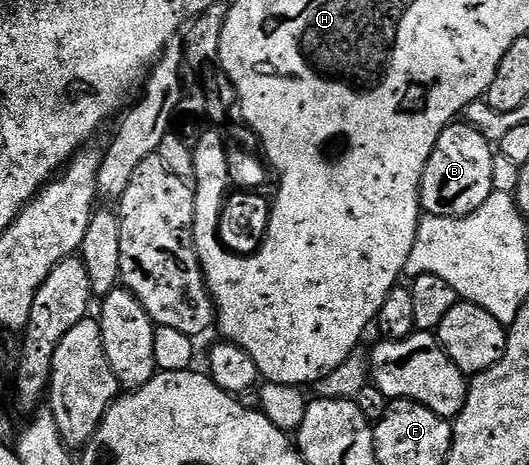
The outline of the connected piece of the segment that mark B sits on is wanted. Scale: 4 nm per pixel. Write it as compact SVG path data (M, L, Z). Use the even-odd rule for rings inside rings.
M452 123L441 131L433 155L425 163L425 171L419 188L419 204L428 217L464 217L489 195L495 192L493 187L493 159L496 150L492 142L485 139L474 127L466 123Z

